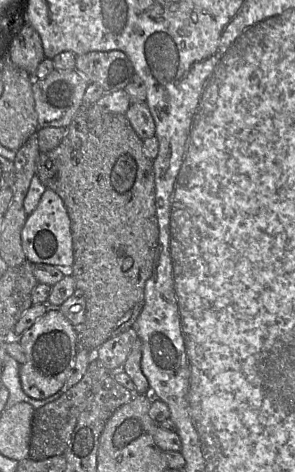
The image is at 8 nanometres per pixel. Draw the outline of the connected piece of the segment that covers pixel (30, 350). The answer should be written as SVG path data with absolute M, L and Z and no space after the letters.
M50 307L18 338L26 355L26 361L19 369L20 381L25 394L33 399L47 399L61 390L75 364L79 350L77 328L59 308Z

